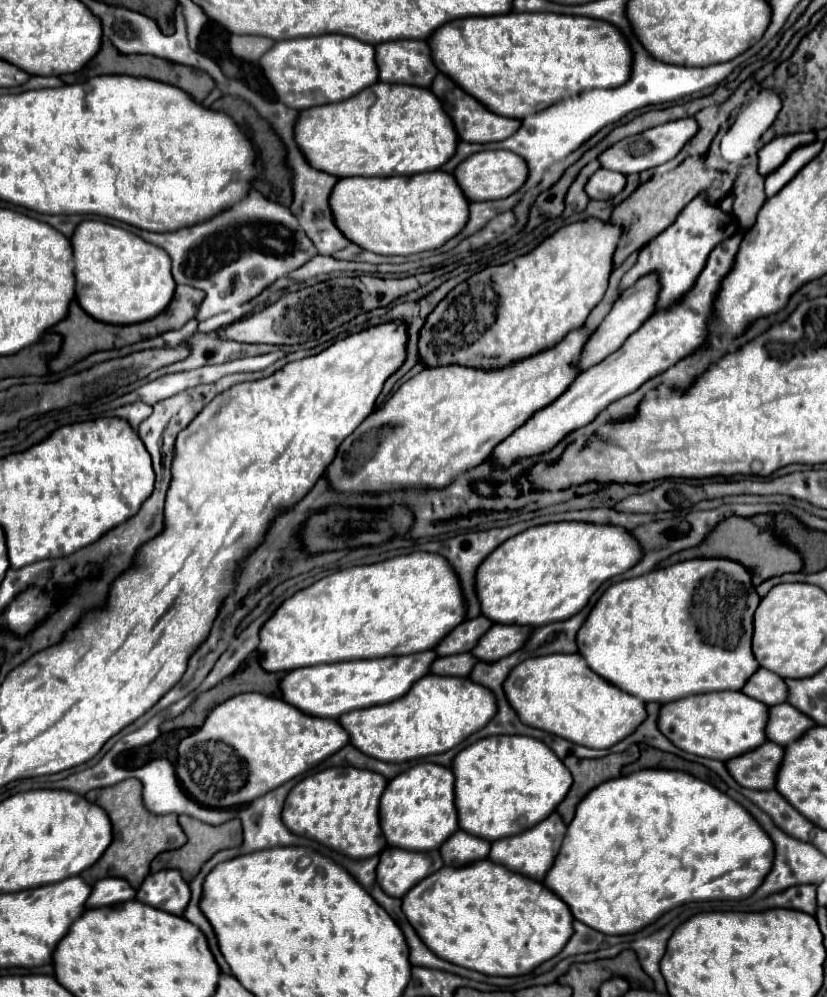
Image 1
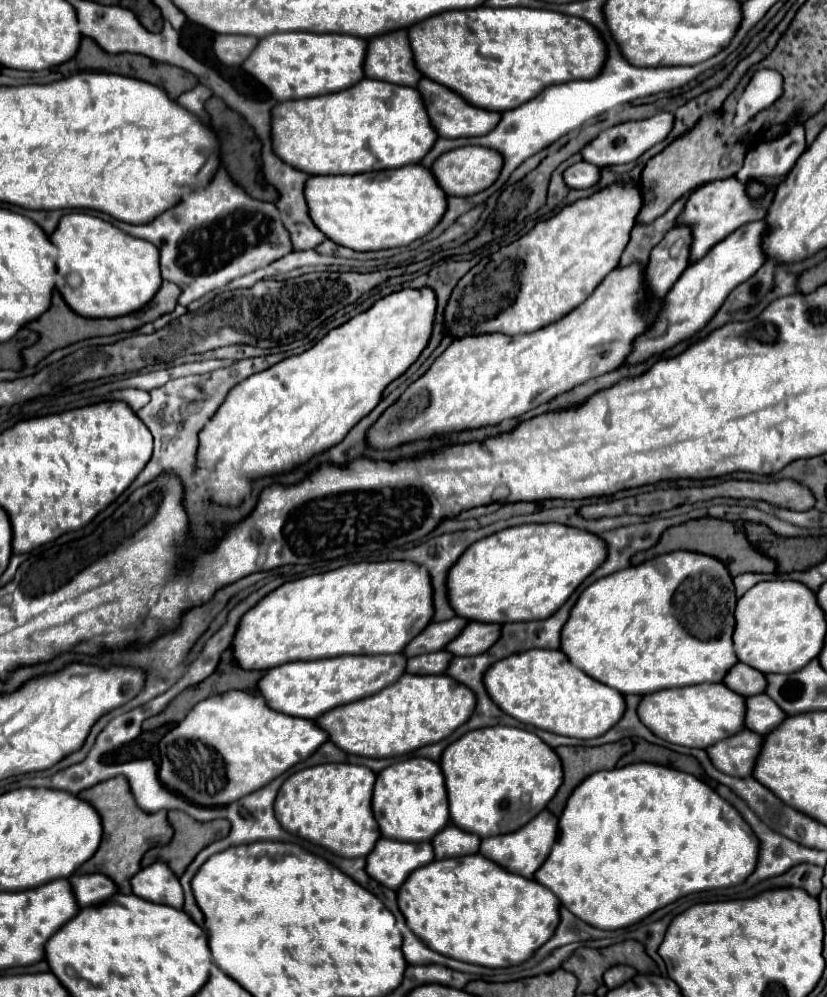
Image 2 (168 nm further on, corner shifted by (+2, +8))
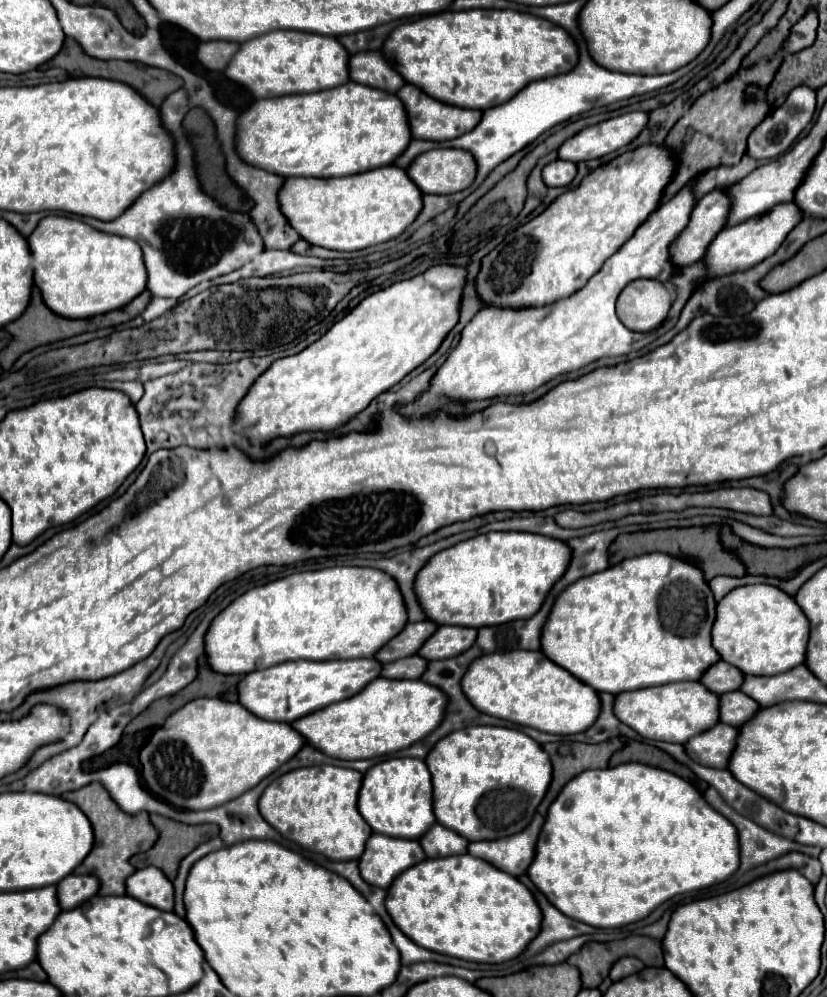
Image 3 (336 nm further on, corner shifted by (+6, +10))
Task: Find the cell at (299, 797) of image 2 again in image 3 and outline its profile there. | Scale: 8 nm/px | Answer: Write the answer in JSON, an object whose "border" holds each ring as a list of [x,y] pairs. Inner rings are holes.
{"border":[[[310,766],[276,778],[260,798],[260,814],[282,836],[330,860],[356,860],[362,856],[372,828],[358,812],[362,774],[340,766]]]}

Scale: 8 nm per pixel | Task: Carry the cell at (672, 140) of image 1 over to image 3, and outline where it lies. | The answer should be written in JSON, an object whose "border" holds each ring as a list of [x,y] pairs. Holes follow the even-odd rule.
{"border":[[[628,112],[618,118],[610,118],[602,124],[588,126],[576,136],[568,138],[558,148],[558,156],[560,160],[582,162],[582,160],[594,160],[612,154],[622,146],[630,144],[634,138],[638,138],[638,134],[646,126],[648,126],[646,112]]]}

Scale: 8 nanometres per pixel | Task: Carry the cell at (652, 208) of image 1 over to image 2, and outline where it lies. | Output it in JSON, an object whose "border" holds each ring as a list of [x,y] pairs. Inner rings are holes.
{"border":[[[708,112],[704,114],[688,134],[682,134],[676,138],[672,144],[668,144],[660,154],[648,160],[644,172],[642,172],[642,196],[644,196],[644,206],[638,214],[638,224],[650,224],[658,216],[662,216],[676,200],[680,200],[684,194],[696,190],[702,184],[714,182],[714,180],[724,180],[730,176],[736,176],[736,172],[742,168],[744,156],[750,148],[748,142],[738,140],[734,144],[724,144],[716,136],[720,130],[720,112]]]}

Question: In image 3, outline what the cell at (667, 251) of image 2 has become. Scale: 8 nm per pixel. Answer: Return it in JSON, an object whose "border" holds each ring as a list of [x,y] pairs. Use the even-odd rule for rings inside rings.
{"border":[[[712,190],[692,210],[692,216],[674,242],[670,244],[670,262],[676,268],[686,268],[700,260],[708,244],[724,228],[728,216],[728,198],[724,190]]]}

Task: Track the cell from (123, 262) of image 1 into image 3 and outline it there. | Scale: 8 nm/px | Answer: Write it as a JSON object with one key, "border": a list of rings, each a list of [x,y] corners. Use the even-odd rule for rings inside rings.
{"border":[[[52,214],[40,220],[38,228],[28,236],[28,242],[32,250],[34,282],[42,290],[42,298],[48,308],[64,318],[92,318],[112,310],[120,310],[146,290],[148,276],[144,268],[144,252],[140,244],[130,238],[96,230],[82,220]]]}

